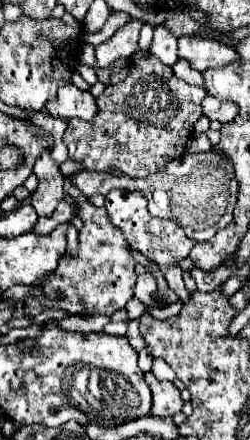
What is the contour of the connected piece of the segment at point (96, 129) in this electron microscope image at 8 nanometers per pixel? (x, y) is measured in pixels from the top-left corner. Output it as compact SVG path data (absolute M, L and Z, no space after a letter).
M129 58L129 74L123 82L115 86L107 86L105 92L97 98L99 110L93 122L81 122L79 118L71 118L67 122L67 130L63 134L63 142L67 144L69 158L83 164L87 172L107 172L111 166L119 168L123 174L131 178L145 178L157 170L163 170L169 162L179 158L185 152L185 144L193 132L195 122L203 116L201 102L207 96L203 86L187 84L185 80L177 78L171 66L157 62L157 58Z

